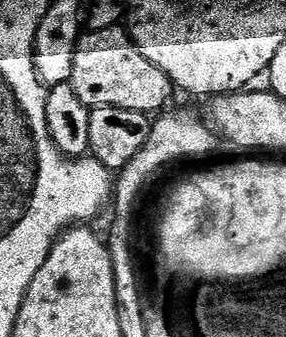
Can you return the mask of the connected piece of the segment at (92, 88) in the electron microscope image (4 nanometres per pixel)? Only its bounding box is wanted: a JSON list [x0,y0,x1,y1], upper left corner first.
[69,28,176,116]

